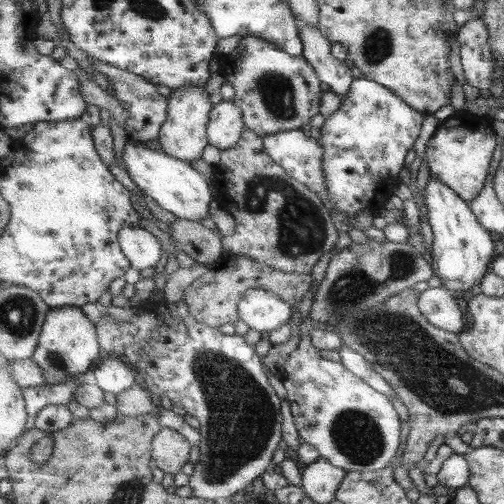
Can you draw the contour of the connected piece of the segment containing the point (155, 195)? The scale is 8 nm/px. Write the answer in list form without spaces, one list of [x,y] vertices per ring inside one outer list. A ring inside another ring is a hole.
[[[132,141],[125,144],[122,160],[131,180],[163,209],[178,218],[190,221],[209,217],[209,204],[215,199],[211,185],[206,177],[193,169],[187,161]]]

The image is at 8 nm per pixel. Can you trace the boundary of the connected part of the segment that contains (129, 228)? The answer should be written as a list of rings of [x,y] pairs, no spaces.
[[[125,223],[125,228],[121,229],[120,243],[132,267],[139,272],[145,268],[155,268],[161,262],[161,241],[138,224]]]

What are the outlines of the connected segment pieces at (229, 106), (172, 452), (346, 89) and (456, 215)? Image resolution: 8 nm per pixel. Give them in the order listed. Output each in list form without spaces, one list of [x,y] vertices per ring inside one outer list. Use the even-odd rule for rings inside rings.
[[[221,101],[214,106],[208,125],[208,139],[221,152],[237,146],[246,125],[242,111],[232,102]]]
[[[162,427],[153,441],[152,458],[159,468],[174,475],[189,462],[191,445],[177,429]]]
[[[300,22],[300,36],[304,41],[304,58],[313,66],[320,81],[330,86],[342,100],[346,100],[351,91],[353,72],[345,66],[344,60],[337,59],[332,54],[332,42],[319,28]]]
[[[430,178],[424,190],[428,220],[433,231],[433,243],[431,264],[432,270],[441,280],[441,286],[447,287],[451,295],[457,298],[457,292],[461,292],[461,298],[469,302],[473,295],[470,290],[473,286],[482,286],[489,264],[493,262],[495,246],[491,240],[489,230],[481,224],[476,213],[470,207],[470,203],[463,200],[460,194],[454,192],[439,178]]]

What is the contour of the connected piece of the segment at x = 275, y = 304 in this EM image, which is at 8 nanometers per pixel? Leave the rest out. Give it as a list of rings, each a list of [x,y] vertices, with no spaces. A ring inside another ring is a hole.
[[[263,288],[247,290],[237,306],[239,318],[263,336],[281,329],[294,311],[290,302]]]

